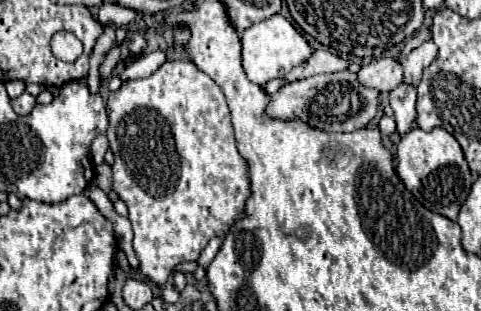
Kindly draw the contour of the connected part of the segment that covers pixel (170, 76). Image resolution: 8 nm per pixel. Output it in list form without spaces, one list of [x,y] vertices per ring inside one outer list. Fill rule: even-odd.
[[[166,61],[162,67],[158,67],[152,75],[142,77],[142,79],[134,79],[134,81],[124,81],[122,87],[116,93],[108,95],[108,141],[110,141],[110,149],[114,153],[114,175],[112,175],[112,189],[118,193],[118,197],[126,203],[128,207],[128,219],[132,223],[134,229],[134,251],[136,257],[140,261],[140,271],[152,279],[158,285],[164,285],[168,275],[174,271],[174,267],[178,263],[184,261],[196,261],[200,257],[200,251],[208,245],[208,241],[212,237],[224,237],[230,227],[234,225],[234,221],[242,215],[244,217],[244,203],[250,197],[250,179],[248,179],[248,167],[246,161],[242,159],[242,155],[236,149],[236,139],[234,139],[234,129],[230,123],[230,111],[226,105],[226,99],[222,95],[222,89],[214,83],[212,77],[208,77],[206,73],[202,73],[192,61]]]

